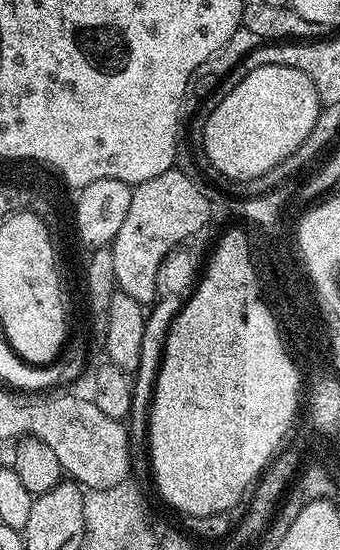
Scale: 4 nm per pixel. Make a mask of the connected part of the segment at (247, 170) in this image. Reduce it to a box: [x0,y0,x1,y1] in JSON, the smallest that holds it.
[203,65,318,181]

